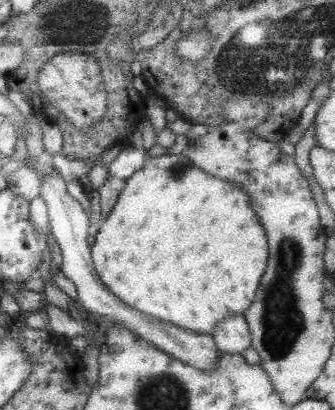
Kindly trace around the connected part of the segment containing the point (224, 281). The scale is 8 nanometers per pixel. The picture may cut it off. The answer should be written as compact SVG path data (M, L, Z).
M166 154L159 157L149 157L144 168L126 181L125 188L120 194L114 210L110 212L108 220L101 221L98 226L98 232L92 240L92 255L100 279L112 293L124 300L125 304L168 324L174 324L198 334L214 336L214 332L218 328L217 325L222 320L228 316L245 315L253 307L257 298L256 290L260 286L260 280L262 280L266 268L268 268L268 256L270 256L268 244L266 227L262 226L256 209L250 203L250 195L242 189L242 185L220 179L202 170L190 160L188 155Z

